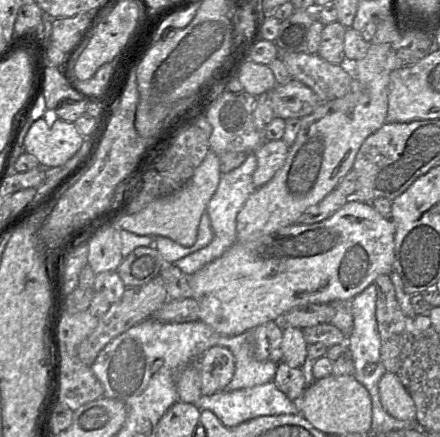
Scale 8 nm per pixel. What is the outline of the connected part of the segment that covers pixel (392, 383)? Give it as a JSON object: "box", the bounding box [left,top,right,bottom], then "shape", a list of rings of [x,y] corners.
{"box":[378,371,416,421],"shape":[[[386,371],[378,388],[381,404],[392,417],[403,421],[416,419],[415,402],[397,375]]]}

